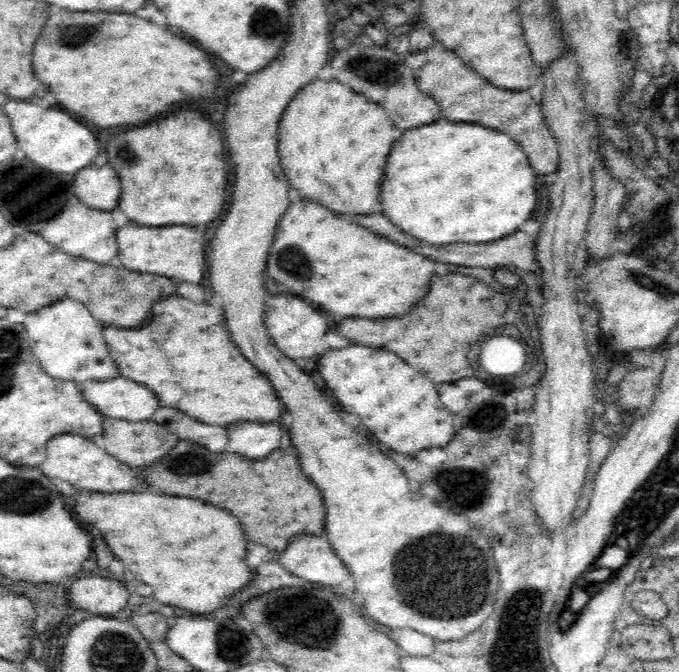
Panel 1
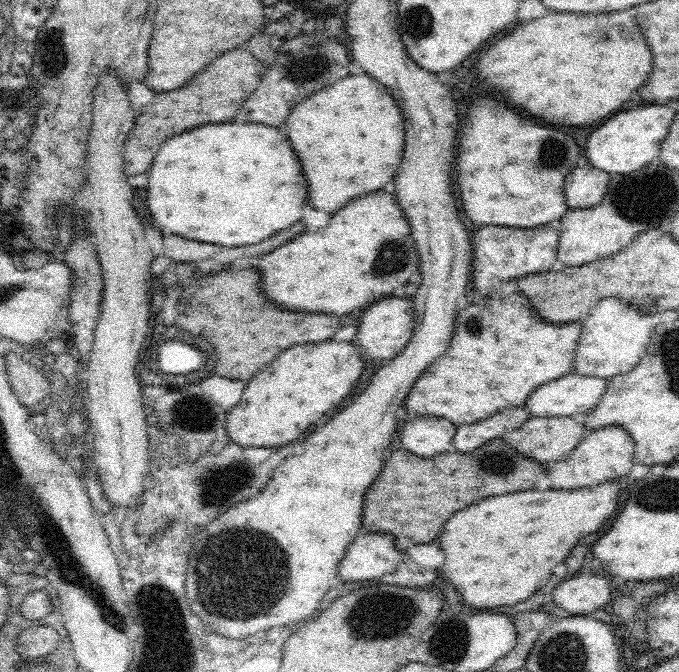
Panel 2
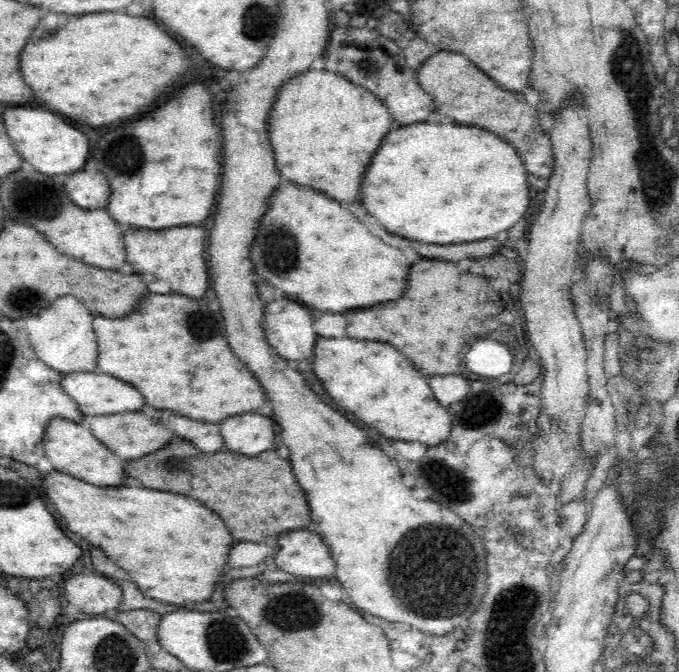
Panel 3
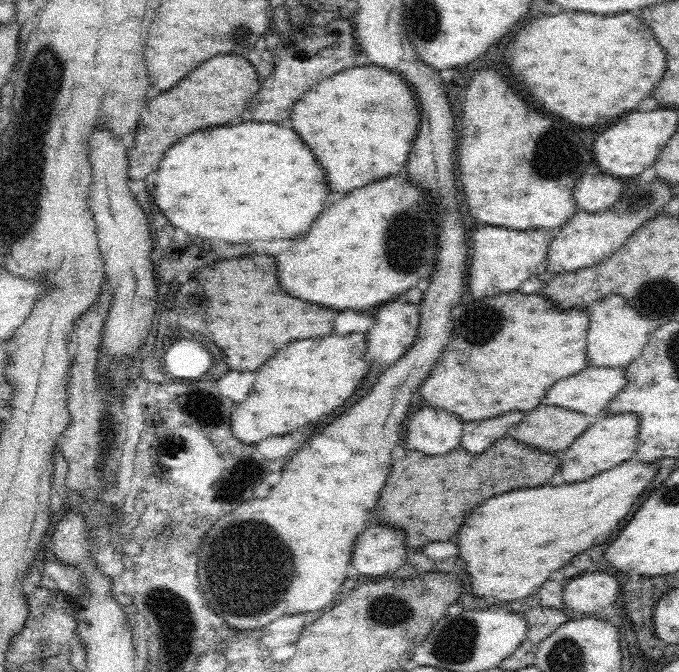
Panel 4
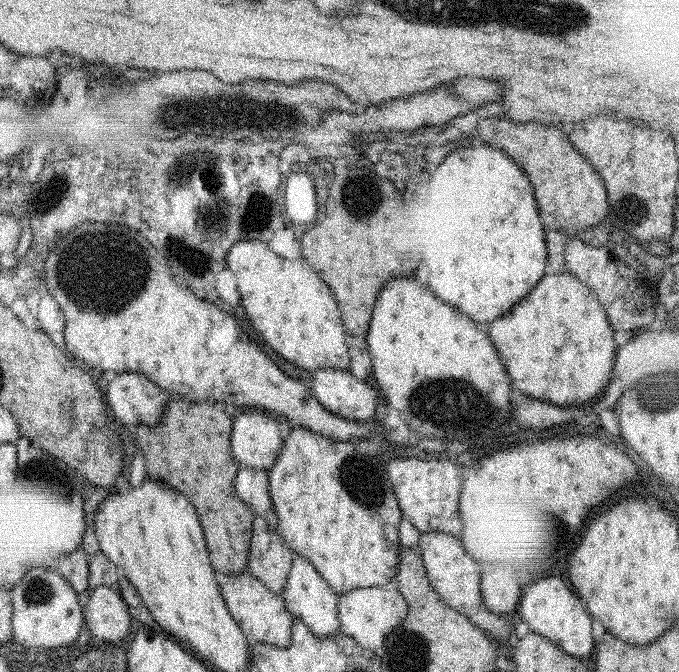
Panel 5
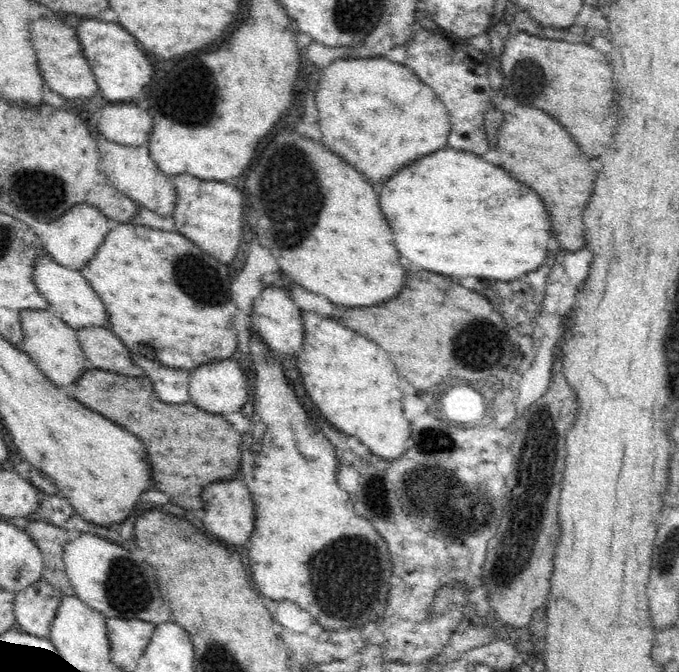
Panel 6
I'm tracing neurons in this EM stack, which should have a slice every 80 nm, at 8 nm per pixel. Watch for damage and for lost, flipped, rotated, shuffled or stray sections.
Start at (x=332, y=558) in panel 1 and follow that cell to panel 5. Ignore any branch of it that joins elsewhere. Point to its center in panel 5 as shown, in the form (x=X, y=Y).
(x=135, y=401)

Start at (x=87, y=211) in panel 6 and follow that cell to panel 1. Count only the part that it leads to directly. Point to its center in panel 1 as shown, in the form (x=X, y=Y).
(x=67, y=340)

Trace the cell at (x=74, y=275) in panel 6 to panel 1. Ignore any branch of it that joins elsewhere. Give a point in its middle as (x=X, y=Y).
(x=119, y=398)

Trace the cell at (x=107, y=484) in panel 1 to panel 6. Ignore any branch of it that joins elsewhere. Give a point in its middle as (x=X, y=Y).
(x=54, y=346)

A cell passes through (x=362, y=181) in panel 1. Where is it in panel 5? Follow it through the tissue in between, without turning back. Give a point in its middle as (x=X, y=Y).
(x=558, y=340)

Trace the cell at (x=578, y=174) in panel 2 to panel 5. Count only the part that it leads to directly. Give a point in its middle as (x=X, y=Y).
(x=500, y=593)

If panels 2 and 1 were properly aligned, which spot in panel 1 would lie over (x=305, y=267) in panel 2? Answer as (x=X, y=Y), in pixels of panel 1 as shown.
(x=373, y=267)

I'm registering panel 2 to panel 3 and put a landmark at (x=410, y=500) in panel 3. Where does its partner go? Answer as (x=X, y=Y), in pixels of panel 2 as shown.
(x=268, y=500)

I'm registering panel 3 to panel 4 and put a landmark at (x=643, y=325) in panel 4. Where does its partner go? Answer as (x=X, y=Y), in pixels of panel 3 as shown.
(x=35, y=325)

